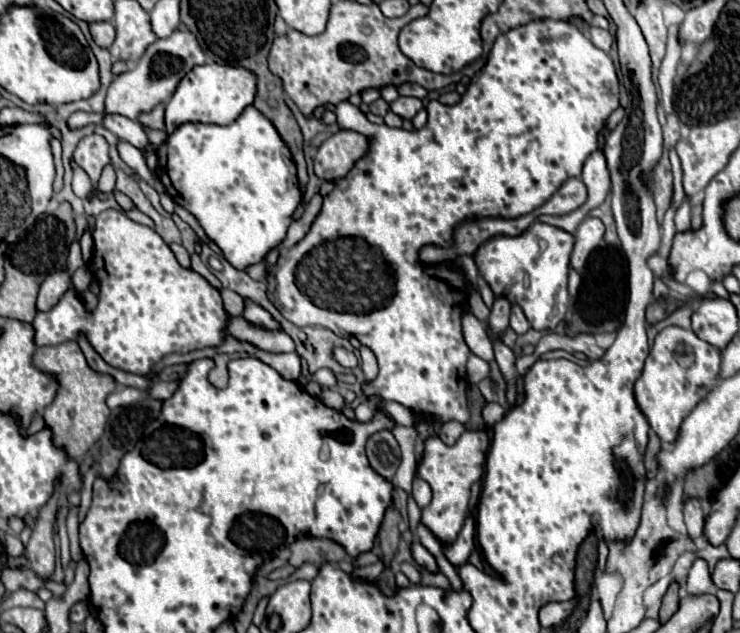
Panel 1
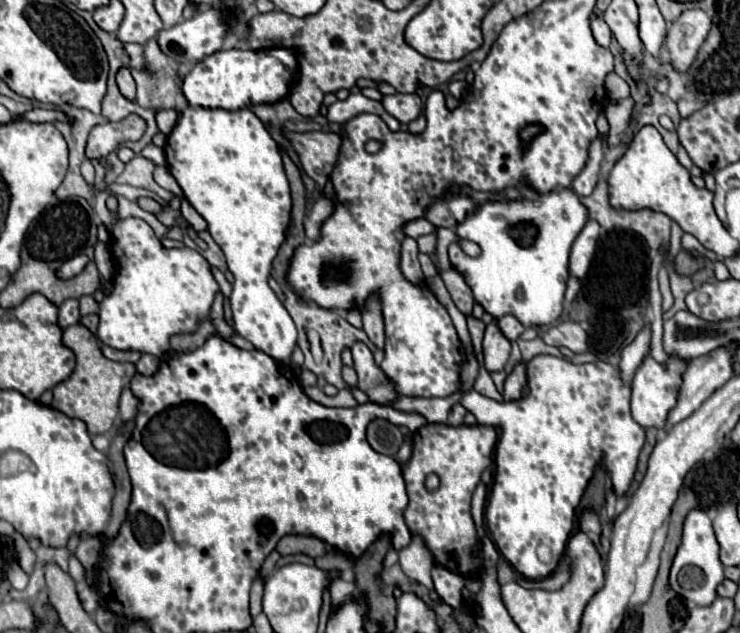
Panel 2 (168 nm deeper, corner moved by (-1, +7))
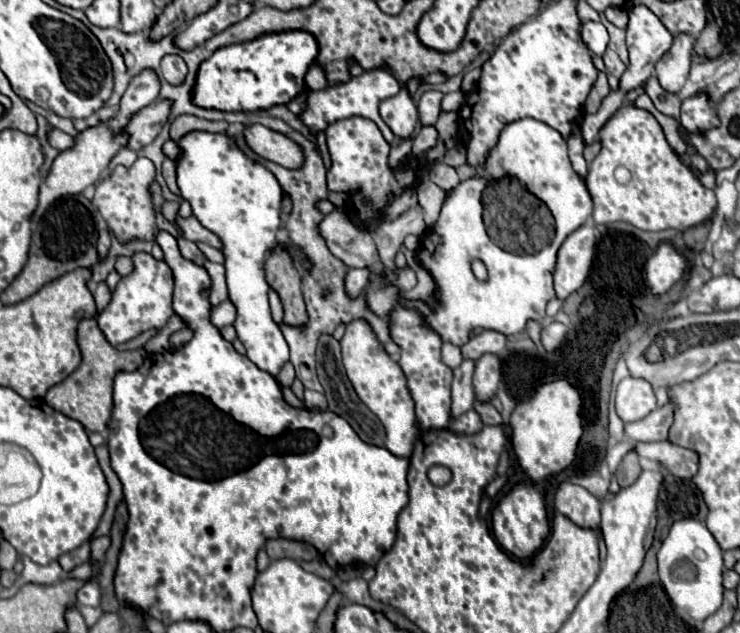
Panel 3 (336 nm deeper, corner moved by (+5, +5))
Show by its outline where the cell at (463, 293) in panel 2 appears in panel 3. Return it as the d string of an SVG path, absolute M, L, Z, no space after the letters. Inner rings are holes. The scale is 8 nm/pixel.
M463 360L463 364L453 370L453 406L451 406L453 416L461 416L463 412L473 408L475 402L473 384L471 384L473 370L475 370L473 360Z

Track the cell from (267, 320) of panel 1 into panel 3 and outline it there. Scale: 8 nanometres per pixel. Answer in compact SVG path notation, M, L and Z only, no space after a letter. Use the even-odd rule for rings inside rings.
M191 132L179 140L179 146L183 148L183 156L177 160L177 186L181 190L181 196L191 204L193 214L199 218L199 222L223 240L229 298L237 308L237 320L235 320L237 338L243 342L247 350L247 358L255 362L261 370L277 378L281 366L289 360L289 346L269 312L269 300L267 300L269 286L265 282L263 262L271 244L275 244L275 234L281 226L281 216L279 216L281 188L275 176L267 168L249 160L239 148L231 148L231 142L225 134Z

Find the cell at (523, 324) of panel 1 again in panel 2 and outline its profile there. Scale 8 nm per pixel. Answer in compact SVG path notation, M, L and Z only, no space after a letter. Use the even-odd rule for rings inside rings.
M507 314L505 318L499 320L499 328L503 330L503 334L509 338L509 340L517 340L521 334L523 334L523 326L521 322L517 322L517 318L513 318L511 314Z

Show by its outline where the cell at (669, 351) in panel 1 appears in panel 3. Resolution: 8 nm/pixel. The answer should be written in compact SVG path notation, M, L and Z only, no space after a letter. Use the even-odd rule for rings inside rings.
M629 376L619 382L615 392L615 410L623 422L641 420L655 408L657 408L657 400L647 380Z

